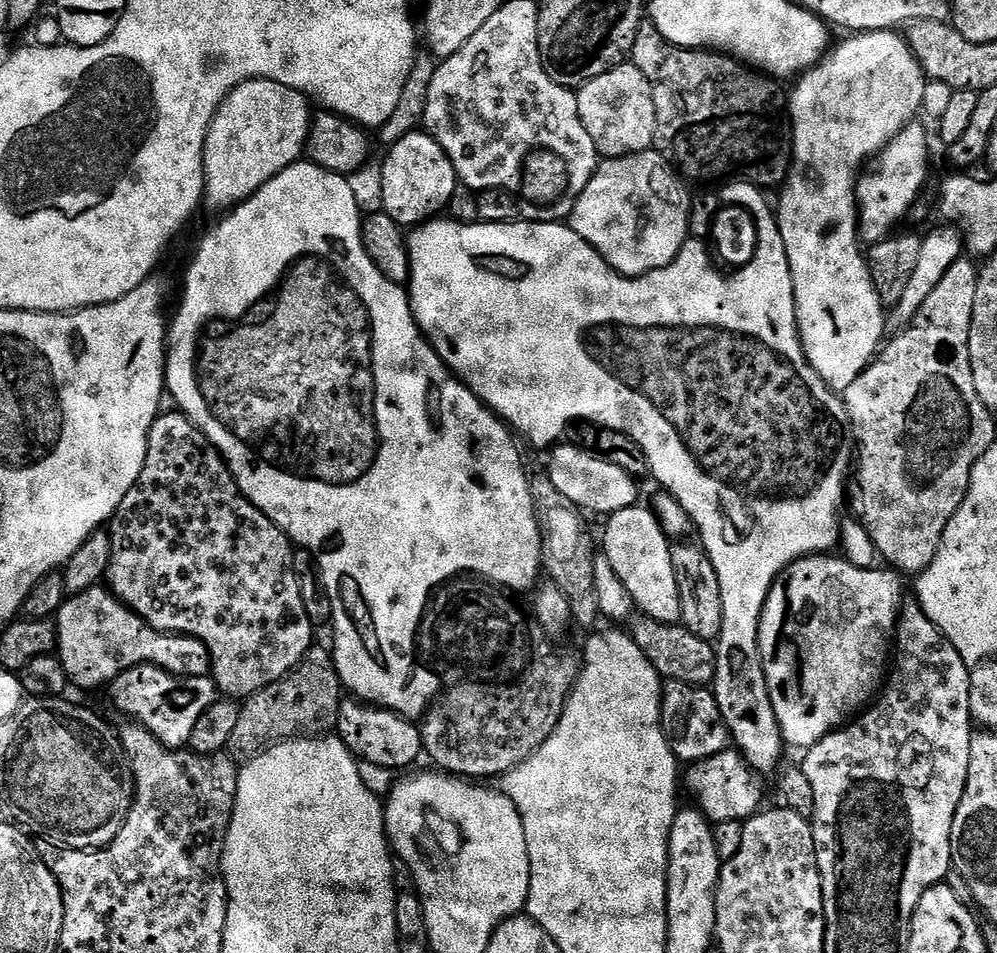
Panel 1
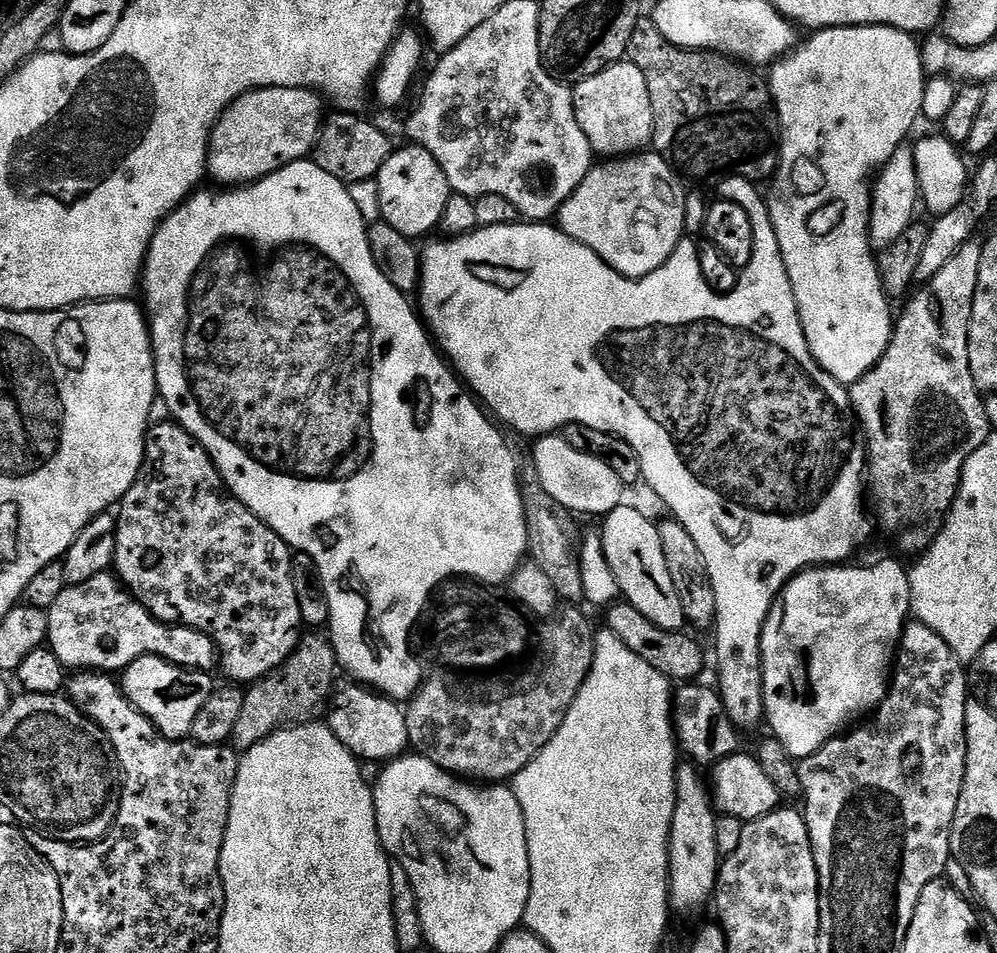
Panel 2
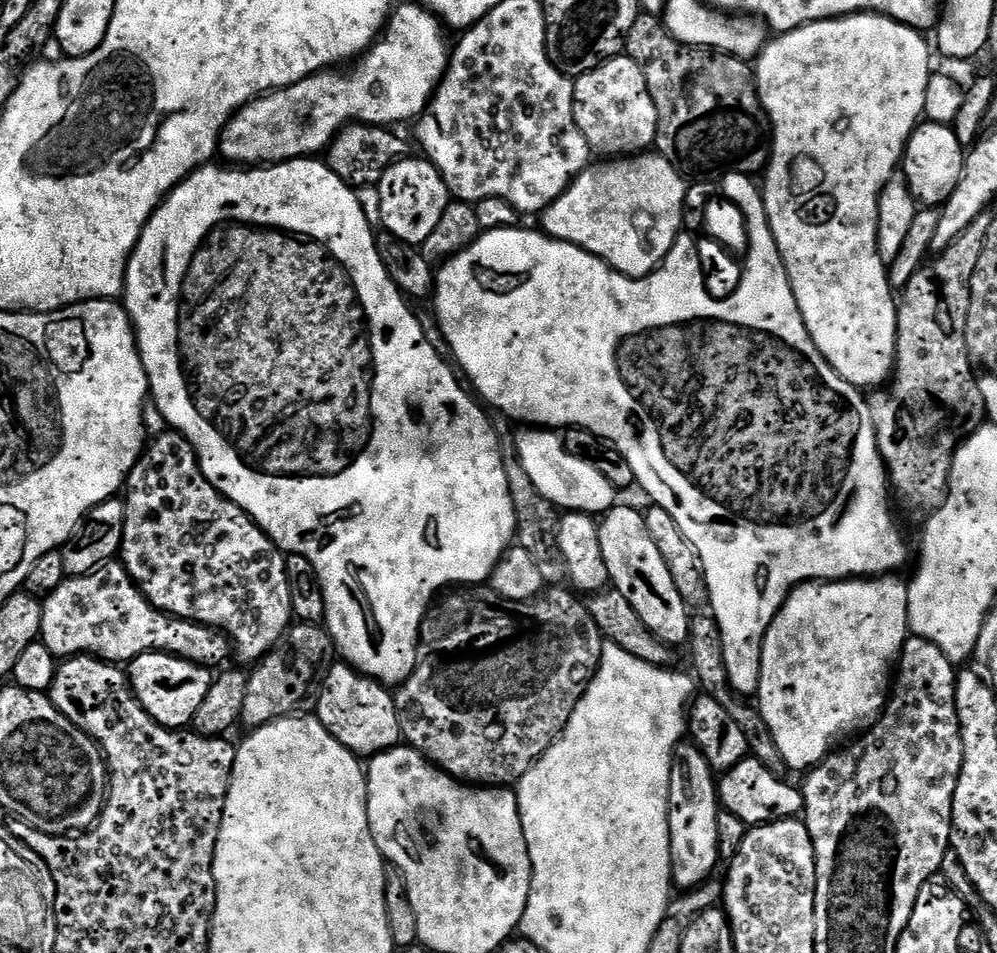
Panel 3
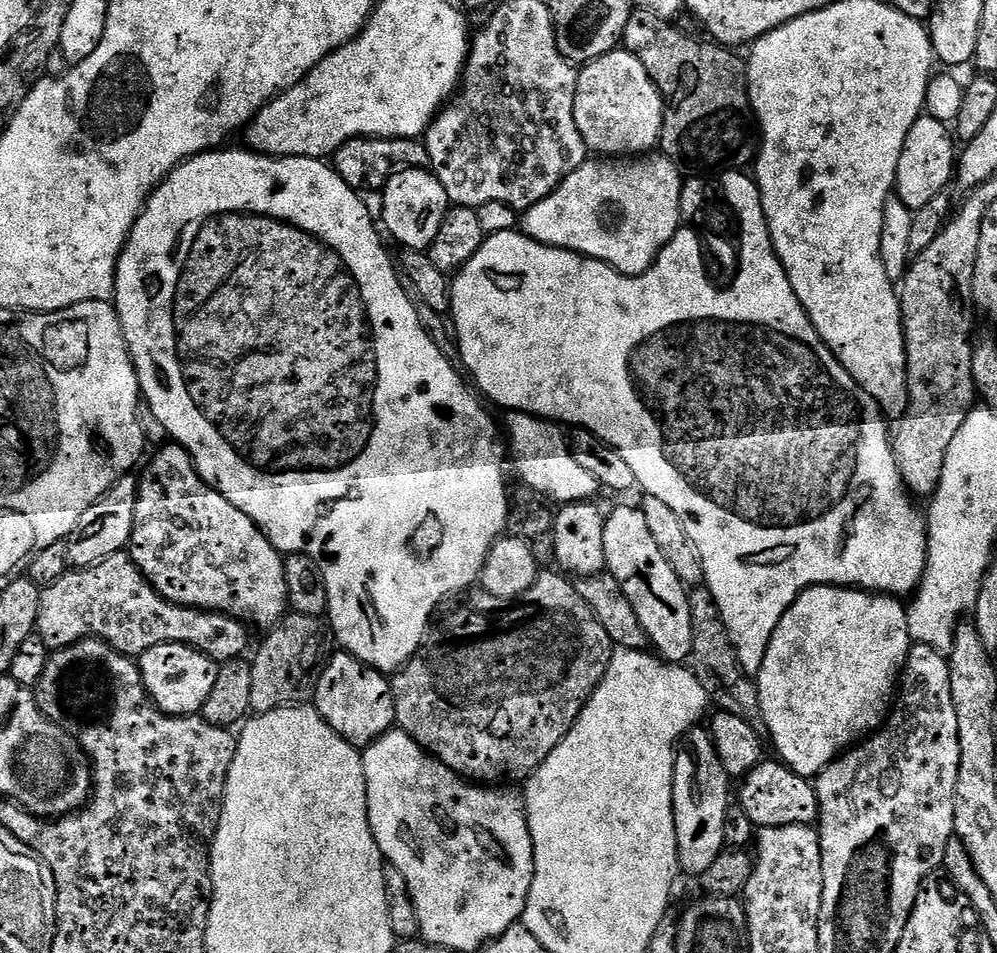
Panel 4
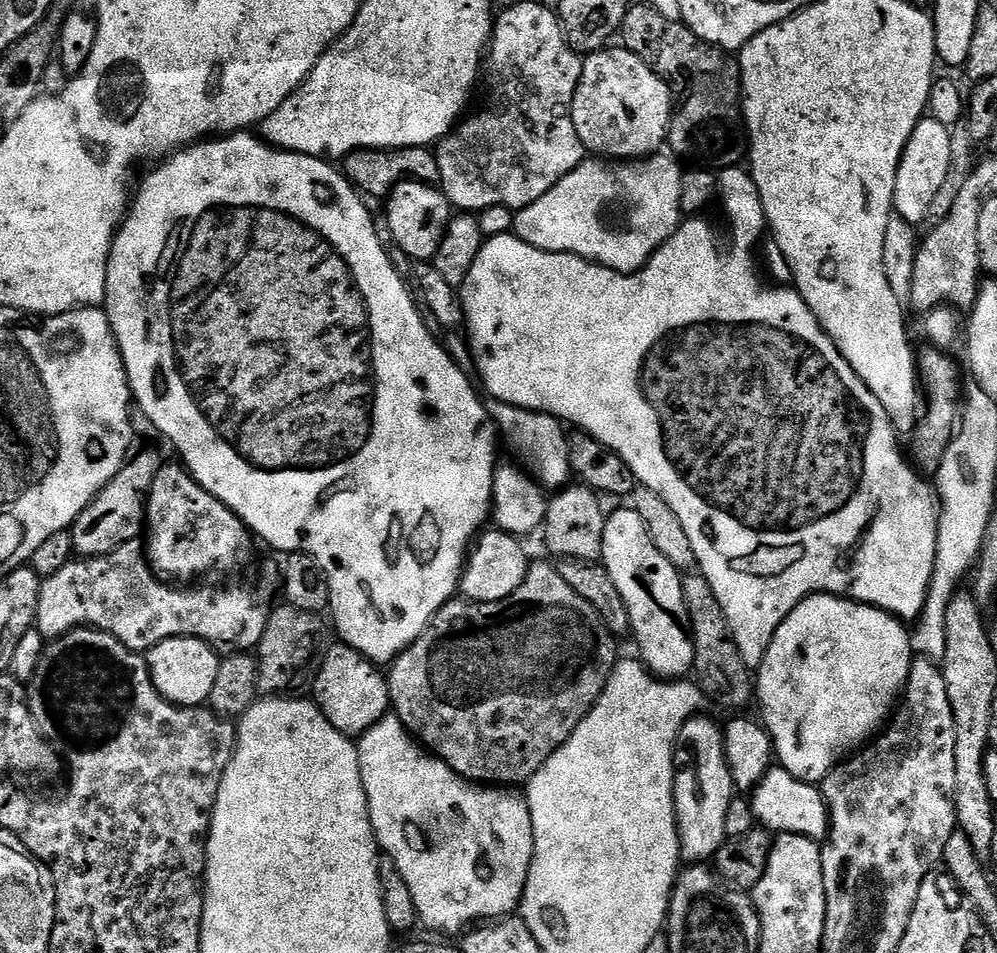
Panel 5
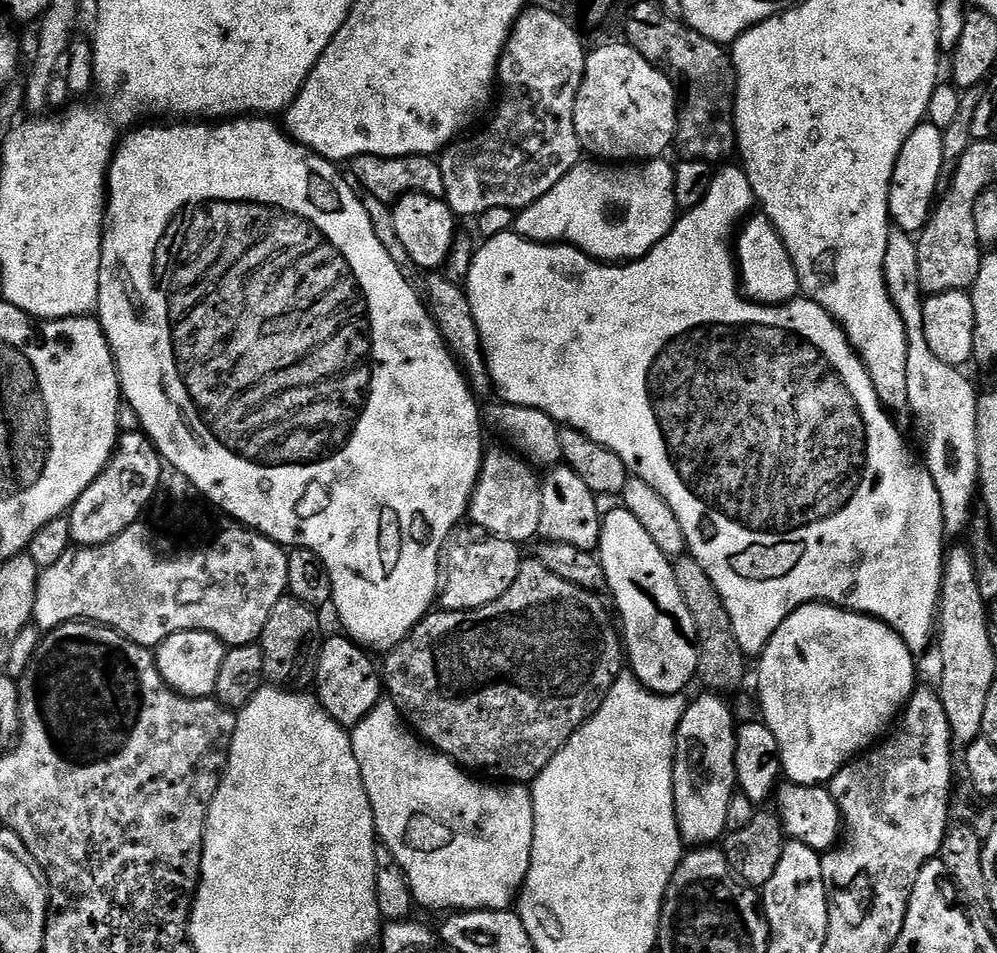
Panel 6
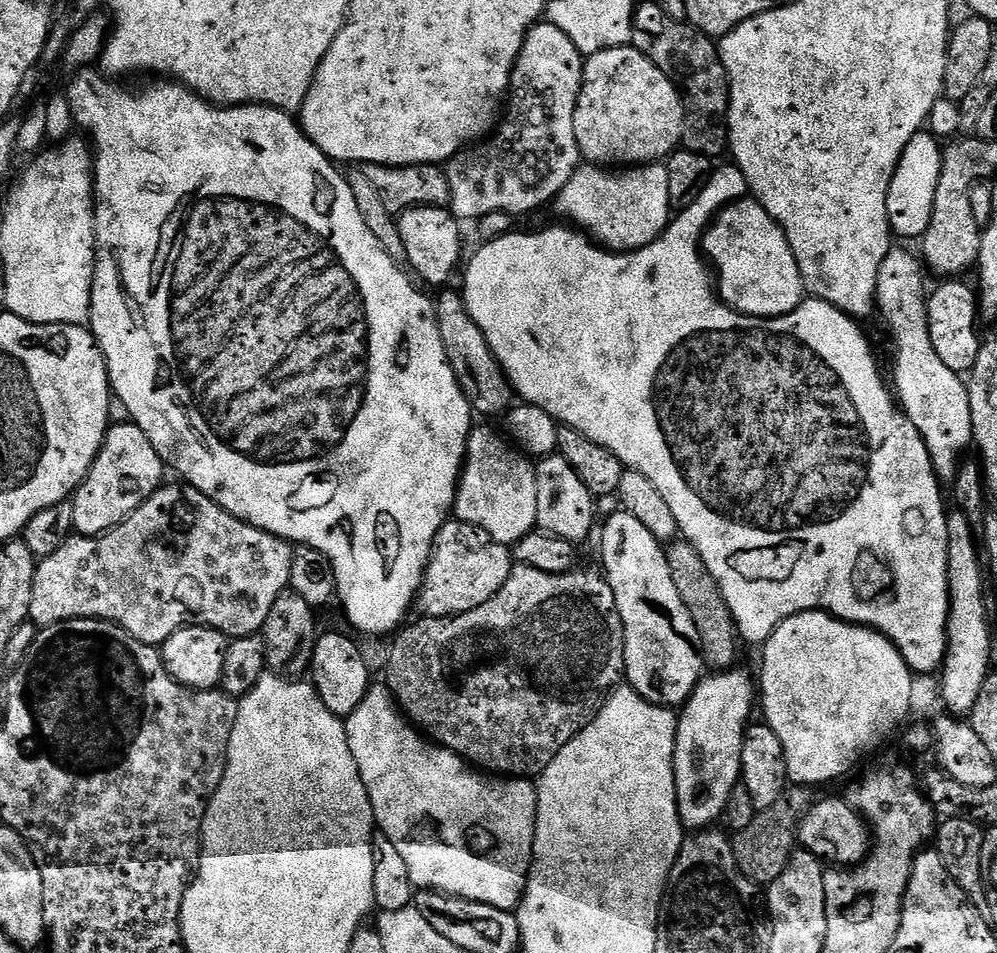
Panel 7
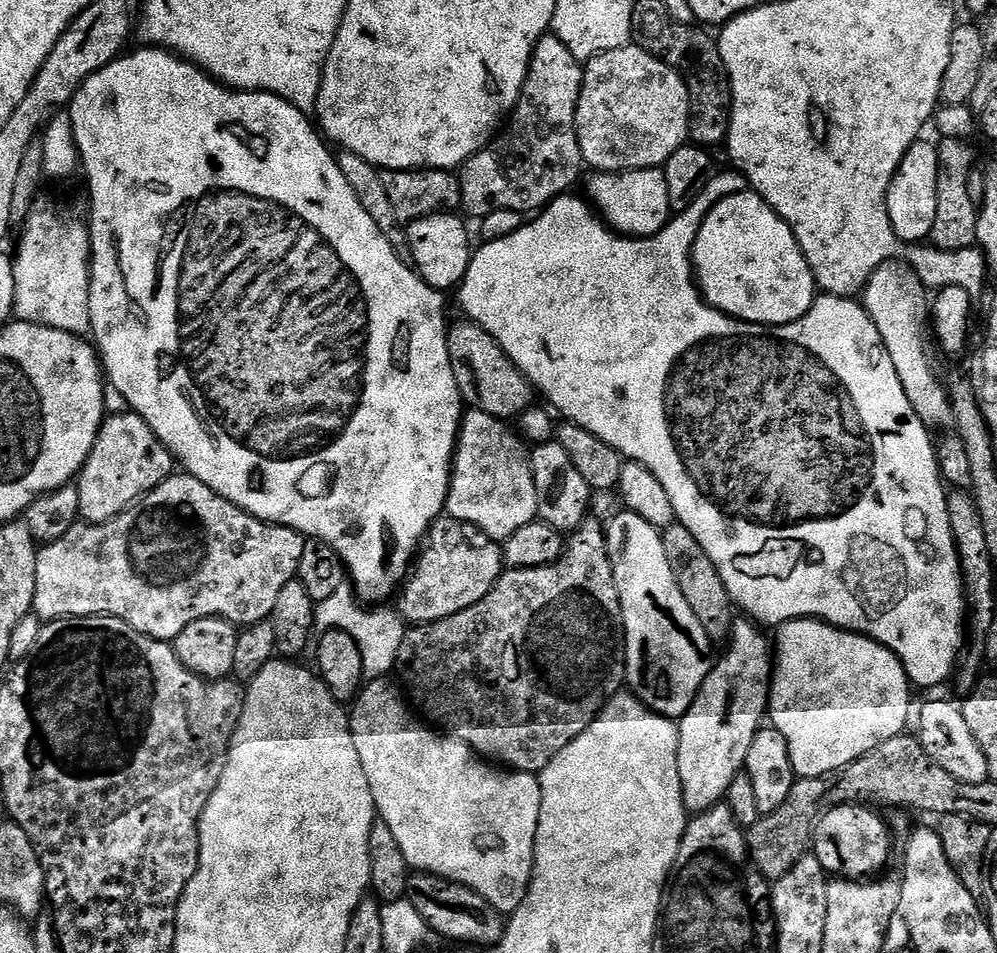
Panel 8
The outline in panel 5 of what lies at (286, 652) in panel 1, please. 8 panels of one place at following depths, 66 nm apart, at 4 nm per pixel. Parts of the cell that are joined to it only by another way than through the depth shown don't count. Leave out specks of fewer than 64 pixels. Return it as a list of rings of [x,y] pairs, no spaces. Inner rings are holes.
[[[165,463],[156,472],[146,505],[146,555],[152,571],[172,582],[196,582],[199,576],[217,568],[220,572],[232,572],[240,568],[252,556],[252,540],[249,530],[239,518],[214,494],[206,491],[187,468],[179,463]],[[179,636],[170,638],[166,642],[158,642],[158,646],[149,648],[146,653],[150,678],[162,694],[172,704],[183,708],[198,708],[207,705],[210,689],[214,686],[221,657],[205,640]]]

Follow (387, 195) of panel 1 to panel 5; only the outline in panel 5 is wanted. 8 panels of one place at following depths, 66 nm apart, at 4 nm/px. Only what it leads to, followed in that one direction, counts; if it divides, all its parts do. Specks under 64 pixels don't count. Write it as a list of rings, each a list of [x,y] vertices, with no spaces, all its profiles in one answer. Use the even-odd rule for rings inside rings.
[[[407,179],[387,197],[386,204],[388,204],[386,209],[388,225],[392,231],[395,247],[406,250],[406,254],[411,256],[413,261],[431,261],[438,248],[442,246],[447,226],[454,217],[454,209],[448,203],[443,191],[439,187]]]

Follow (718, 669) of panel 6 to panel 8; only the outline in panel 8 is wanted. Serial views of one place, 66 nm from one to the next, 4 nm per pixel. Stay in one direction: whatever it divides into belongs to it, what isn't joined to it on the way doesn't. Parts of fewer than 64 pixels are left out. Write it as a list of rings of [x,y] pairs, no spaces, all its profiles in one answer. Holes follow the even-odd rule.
[[[679,522],[663,529],[661,536],[667,561],[670,562],[675,581],[678,582],[679,589],[682,590],[683,598],[689,603],[690,610],[693,611],[698,622],[702,623],[703,630],[714,644],[725,643],[732,633],[734,623],[732,612],[734,613],[734,610],[717,567],[710,560],[710,556],[706,554],[706,550],[694,538],[694,534]]]

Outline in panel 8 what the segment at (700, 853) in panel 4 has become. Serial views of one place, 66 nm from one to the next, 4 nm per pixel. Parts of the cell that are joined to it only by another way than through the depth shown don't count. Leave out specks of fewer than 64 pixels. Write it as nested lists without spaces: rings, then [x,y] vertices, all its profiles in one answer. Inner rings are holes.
[[[740,618],[732,625],[731,636],[726,641],[724,657],[712,665],[706,682],[698,690],[690,710],[680,717],[678,738],[678,778],[682,782],[682,798],[685,809],[695,814],[716,807],[727,797],[730,782],[739,772],[744,771],[746,754],[750,754],[750,742],[754,734],[765,723],[770,708],[770,685],[774,671],[774,652],[770,640],[763,636],[761,629],[751,619]]]

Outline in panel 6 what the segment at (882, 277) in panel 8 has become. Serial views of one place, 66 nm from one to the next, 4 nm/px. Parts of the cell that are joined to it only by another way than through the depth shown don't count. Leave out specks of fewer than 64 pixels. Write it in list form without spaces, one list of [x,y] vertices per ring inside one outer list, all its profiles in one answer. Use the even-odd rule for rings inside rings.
[[[889,231],[886,246],[884,277],[890,298],[904,323],[906,355],[904,358],[904,387],[910,390],[910,412],[928,435],[928,473],[934,478],[934,486],[942,502],[944,530],[949,537],[956,536],[969,526],[972,496],[978,492],[978,465],[976,462],[976,401],[975,388],[959,367],[940,362],[931,353],[923,330],[922,295],[918,278],[918,250],[916,240],[909,233]]]

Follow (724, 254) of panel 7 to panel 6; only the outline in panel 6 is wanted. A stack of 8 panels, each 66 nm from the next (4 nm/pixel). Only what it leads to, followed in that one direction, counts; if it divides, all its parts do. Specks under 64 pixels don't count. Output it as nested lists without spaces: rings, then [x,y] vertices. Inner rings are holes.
[[[756,214],[745,221],[741,230],[742,234],[736,240],[736,257],[743,293],[755,303],[762,304],[784,304],[795,299],[800,292],[797,271],[776,227],[767,216]]]

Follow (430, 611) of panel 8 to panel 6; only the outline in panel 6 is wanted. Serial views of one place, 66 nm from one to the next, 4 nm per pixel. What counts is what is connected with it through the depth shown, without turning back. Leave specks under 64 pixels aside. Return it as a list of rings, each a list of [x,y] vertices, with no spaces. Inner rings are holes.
[[[484,539],[486,540],[476,540],[473,544],[460,544],[457,548],[447,549],[446,571],[443,573],[442,587],[438,593],[441,609],[469,612],[502,598],[502,594],[506,594],[506,590],[514,586],[514,578],[518,578],[522,563],[521,545],[510,540]]]

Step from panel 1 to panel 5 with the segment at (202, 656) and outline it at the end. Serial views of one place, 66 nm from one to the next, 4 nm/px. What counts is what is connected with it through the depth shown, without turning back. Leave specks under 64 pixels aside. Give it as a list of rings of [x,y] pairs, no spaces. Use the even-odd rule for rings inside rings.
[[[131,540],[105,556],[73,558],[69,564],[62,566],[62,570],[58,570],[58,574],[43,577],[34,627],[48,642],[67,632],[73,632],[75,628],[97,628],[100,632],[109,632],[114,638],[118,638],[122,646],[141,654],[158,646],[158,642],[166,642],[179,636],[205,640],[221,658],[233,656],[236,652],[252,654],[259,649],[262,634],[266,634],[270,609],[274,604],[272,595],[275,592],[277,595],[281,584],[282,568],[277,563],[262,565],[260,577],[253,584],[232,584],[229,588],[173,586],[152,571],[145,545],[140,540]]]

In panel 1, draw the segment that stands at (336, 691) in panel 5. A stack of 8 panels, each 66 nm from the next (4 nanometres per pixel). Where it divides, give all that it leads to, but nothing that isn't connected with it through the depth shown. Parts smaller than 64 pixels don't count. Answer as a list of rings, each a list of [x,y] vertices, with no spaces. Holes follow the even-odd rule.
[[[355,698],[341,699],[334,732],[357,761],[376,768],[408,768],[424,752],[420,729],[409,717]]]

